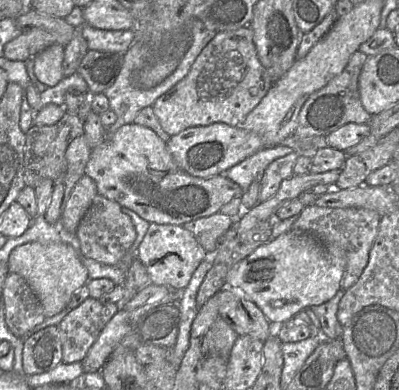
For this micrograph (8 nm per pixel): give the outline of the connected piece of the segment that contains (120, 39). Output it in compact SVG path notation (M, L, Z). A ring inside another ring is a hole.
M87 24L81 26L81 34L88 50L125 55L134 42L134 31L107 31L95 29Z

